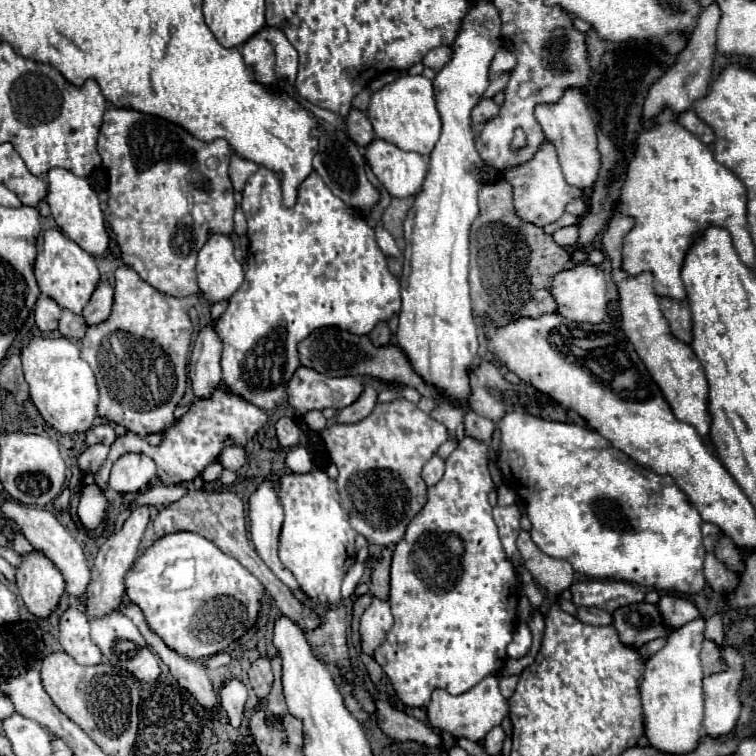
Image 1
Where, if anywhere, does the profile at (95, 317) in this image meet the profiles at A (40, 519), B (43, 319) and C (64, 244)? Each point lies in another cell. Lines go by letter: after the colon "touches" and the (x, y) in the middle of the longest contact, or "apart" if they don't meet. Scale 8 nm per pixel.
A: apart
B: apart
C: touches (90, 296)

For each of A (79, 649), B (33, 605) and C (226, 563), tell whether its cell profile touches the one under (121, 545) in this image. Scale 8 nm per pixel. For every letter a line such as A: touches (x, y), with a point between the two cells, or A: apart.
A: touches (85, 613)
B: apart
C: touches (126, 574)

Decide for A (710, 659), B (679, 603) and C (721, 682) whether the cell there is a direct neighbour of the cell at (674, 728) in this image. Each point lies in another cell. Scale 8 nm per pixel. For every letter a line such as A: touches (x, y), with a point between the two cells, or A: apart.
A: touches (700, 660)
B: touches (688, 622)
C: touches (703, 707)

